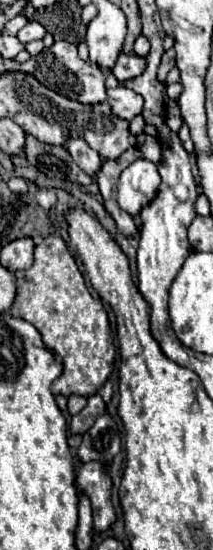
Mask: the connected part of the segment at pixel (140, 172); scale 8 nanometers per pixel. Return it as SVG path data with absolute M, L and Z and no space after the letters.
M135 159L119 177L119 207L129 215L137 215L143 203L155 197L159 187L159 173L155 163Z

